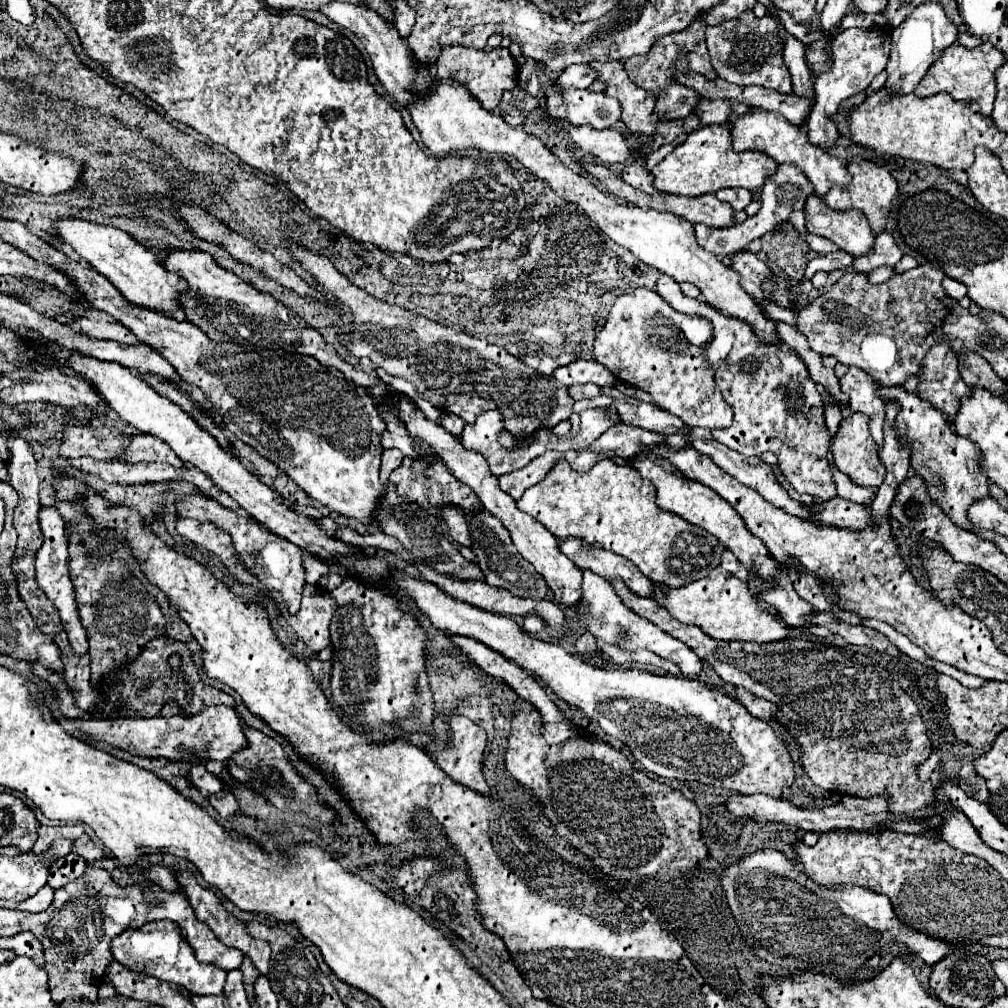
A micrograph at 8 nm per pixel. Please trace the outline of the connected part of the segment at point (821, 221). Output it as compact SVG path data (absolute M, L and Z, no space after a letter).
M811 194L805 202L805 220L807 232L833 240L853 258L867 256L873 248L875 234L869 228L863 212L857 212L853 208L837 212Z

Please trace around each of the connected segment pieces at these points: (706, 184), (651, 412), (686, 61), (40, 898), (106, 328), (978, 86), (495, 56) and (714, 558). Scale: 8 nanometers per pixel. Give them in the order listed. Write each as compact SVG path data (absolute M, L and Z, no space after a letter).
M713 124L693 130L683 144L679 144L651 170L651 174L655 178L653 186L661 192L679 196L703 196L721 188L759 190L763 180L767 180L775 170L775 160L765 156L765 152L733 152L729 128Z
M639 402L637 418L639 418L641 428L653 430L653 432L659 432L659 434L665 434L665 436L675 434L681 428L685 428L685 424L677 416L673 416L671 412L659 410L657 406L647 404L647 402Z
M693 20L693 24L681 32L673 32L669 36L663 36L653 44L649 54L645 56L633 56L625 60L625 72L633 84L645 90L653 90L657 94L657 106L655 114L667 114L669 118L687 118L693 112L693 106L699 100L699 94L691 88L685 88L681 84L673 82L675 72L699 72L707 78L715 78L713 66L709 62L709 52L705 44L705 24L701 20Z
M43 886L33 898L27 898L25 902L21 902L21 906L43 906L43 908L49 908L51 902L53 902L53 890L49 886Z
M75 318L73 326L77 332L83 332L87 336L99 338L99 340L115 340L121 344L137 344L139 340L121 324L107 324L107 322L95 322L89 318Z
M955 42L949 48L945 48L945 52L931 64L931 68L925 74L925 80L917 84L915 94L925 98L925 96L939 94L939 92L947 92L953 96L953 100L977 102L981 106L981 114L991 116L993 102L995 102L995 70L1003 64L1005 64L1003 52L997 50L989 42L983 42L981 46L971 48L971 50Z
M449 46L441 52L441 58L435 62L437 76L441 78L457 78L467 90L481 100L487 110L495 110L501 102L505 90L513 90L517 86L517 64L507 48L493 48L493 50L473 50L465 46Z
M559 460L541 482L525 490L517 508L541 520L559 540L579 536L587 544L629 558L663 588L681 588L707 578L723 554L723 546L713 534L661 510L655 504L653 484L641 478L635 468L619 466L613 460L601 460L589 472L575 472L565 460Z

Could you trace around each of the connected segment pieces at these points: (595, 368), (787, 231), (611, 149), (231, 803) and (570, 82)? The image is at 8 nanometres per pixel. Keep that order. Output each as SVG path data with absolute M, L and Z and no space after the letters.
M581 358L567 366L557 368L553 376L555 376L555 380L559 380L565 386L593 382L593 384L605 388L605 386L615 386L615 382L617 382L617 378L605 366L601 366L595 360L581 360Z
M785 222L777 232L761 236L761 242L767 258L779 264L779 268L793 280L801 280L807 262L817 256L791 222Z
M565 126L565 130L577 148L593 154L601 162L615 164L631 158L627 140L617 130L595 130L589 126Z
M221 790L221 792L217 792L217 794L209 796L209 798L211 798L213 808L221 814L221 818L229 818L231 814L239 812L239 804L237 804L235 796L229 790Z
M573 64L565 72L561 72L561 76L557 78L557 84L561 88L569 88L569 86L589 88L595 80L597 80L597 72L593 72L593 68L589 68L589 64Z

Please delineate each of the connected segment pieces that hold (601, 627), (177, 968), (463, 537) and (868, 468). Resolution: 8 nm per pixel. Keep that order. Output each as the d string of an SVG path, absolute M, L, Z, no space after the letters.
M583 570L583 600L581 600L579 612L573 616L571 624L575 628L583 628L583 630L591 632L597 638L603 638L609 644L621 646L623 650L639 650L639 648L651 650L657 656L677 664L681 668L683 676L699 676L703 670L703 660L699 660L699 656L687 644L683 644L681 640L675 640L673 636L665 634L663 630L659 630L649 620L643 620L641 616L631 612L619 600L619 596L613 592L611 584L591 570Z
M159 920L145 924L137 930L125 930L113 940L113 956L117 962L125 964L125 968L133 972L143 972L149 976L155 976L165 982L179 984L187 988L195 996L221 996L227 972L223 968L217 968L215 964L205 964L195 958L193 948L187 944L187 940L181 936L181 930L175 922Z
M449 506L449 508L445 508L443 518L445 518L447 526L449 526L451 538L453 538L459 546L471 548L471 542L473 542L473 540L471 540L471 536L469 536L469 528L467 528L467 520L465 520L463 512L461 512L459 508Z
M851 414L849 418L843 418L839 424L839 430L833 438L833 446L831 446L831 456L833 456L833 464L845 474L849 476L851 482L855 482L857 486L875 486L879 488L883 478L885 478L885 466L879 460L877 454L877 446L869 434L869 418L863 414Z

